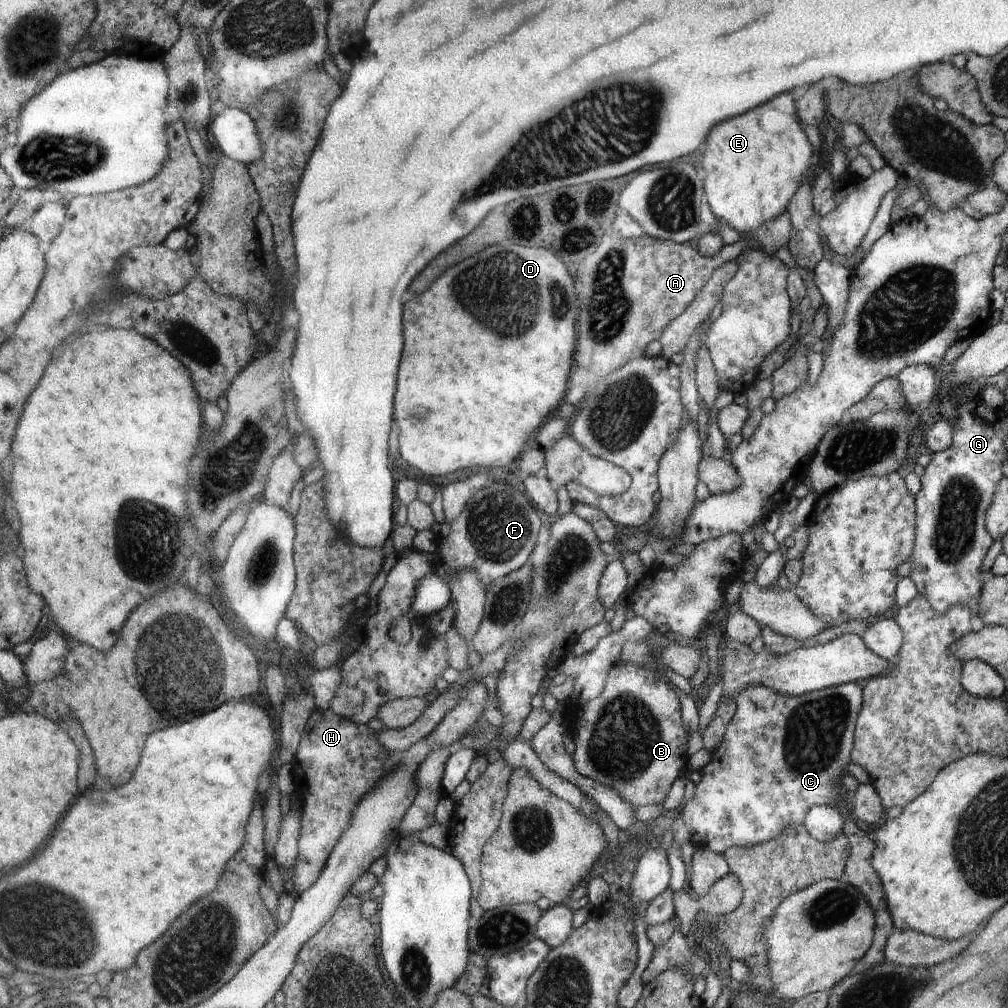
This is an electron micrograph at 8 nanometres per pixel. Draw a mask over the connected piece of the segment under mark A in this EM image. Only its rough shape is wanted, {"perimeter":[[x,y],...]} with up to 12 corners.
{"perimeter":[[605,238],[581,262],[577,364],[646,356],[741,238]]}

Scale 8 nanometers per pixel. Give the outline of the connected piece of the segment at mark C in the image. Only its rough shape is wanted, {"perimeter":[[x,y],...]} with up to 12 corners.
{"perimeter":[[855,682],[735,697],[682,820],[715,854],[834,808]]}

